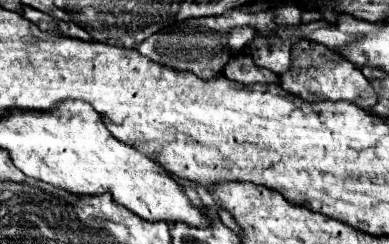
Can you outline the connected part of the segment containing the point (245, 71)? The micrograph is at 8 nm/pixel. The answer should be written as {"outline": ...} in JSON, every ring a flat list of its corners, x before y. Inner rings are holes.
{"outline":[[240,54,226,64,224,76,230,80,236,80,236,82,242,82,242,84,254,84,254,82,276,84,278,82,278,76,272,70,256,66,254,60,246,54]]}

